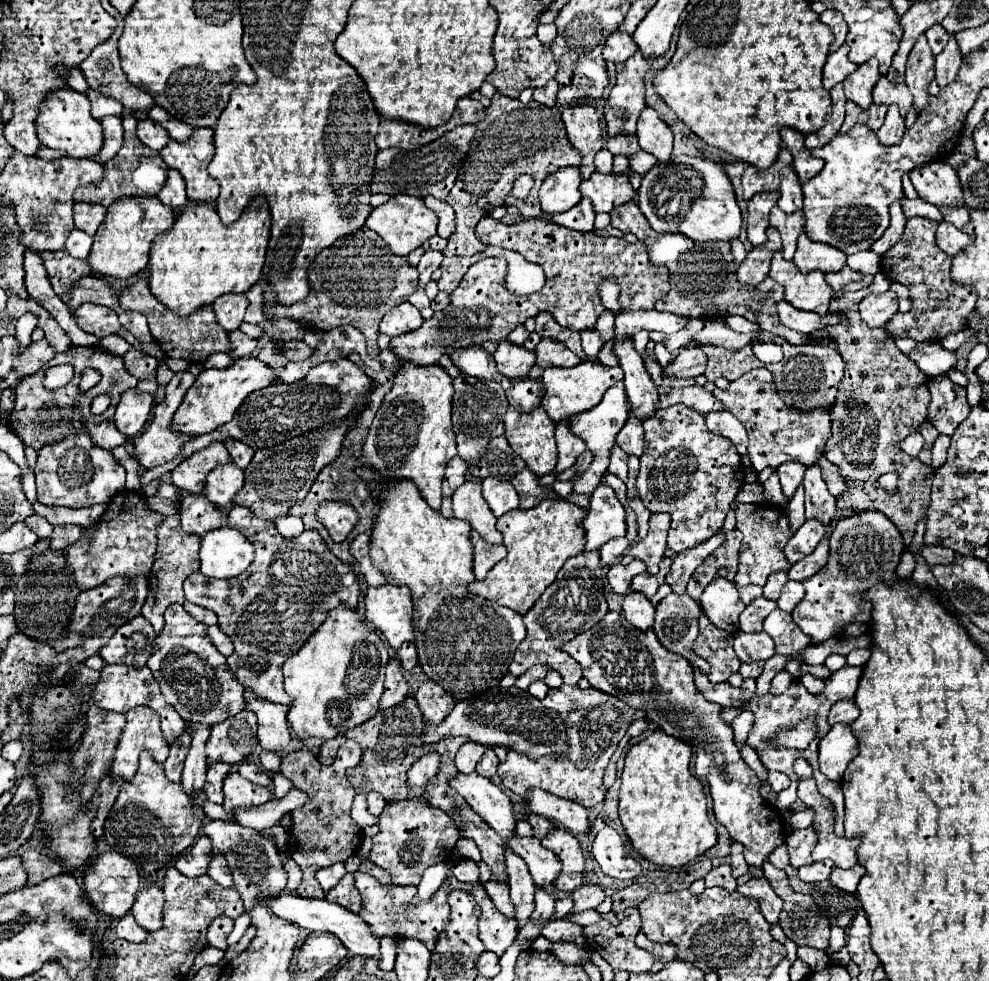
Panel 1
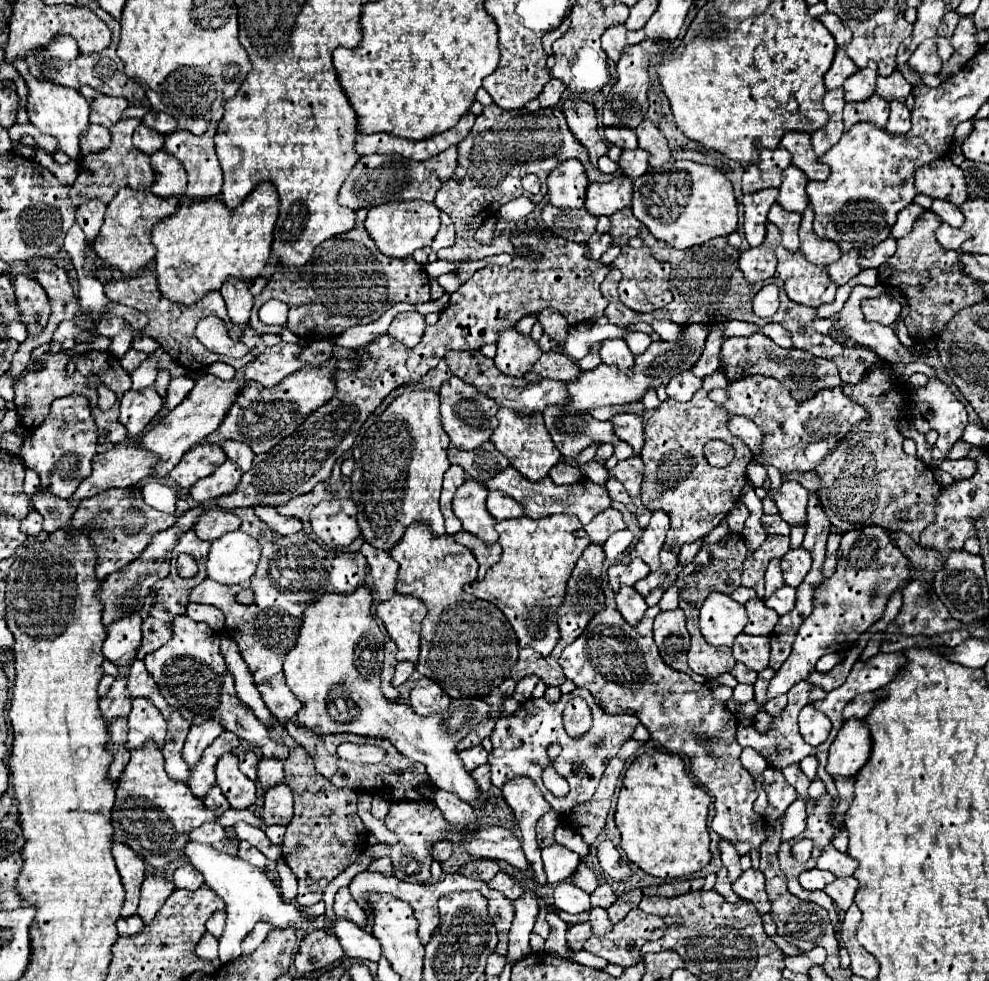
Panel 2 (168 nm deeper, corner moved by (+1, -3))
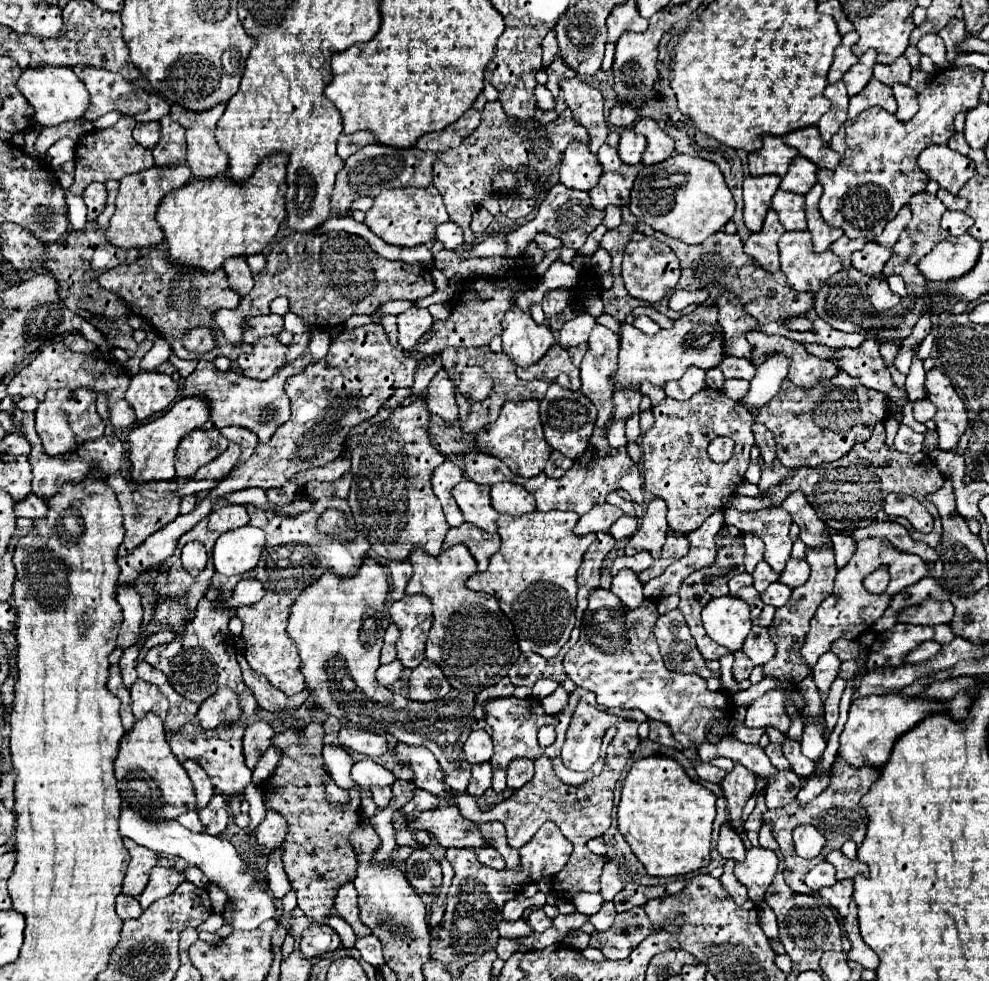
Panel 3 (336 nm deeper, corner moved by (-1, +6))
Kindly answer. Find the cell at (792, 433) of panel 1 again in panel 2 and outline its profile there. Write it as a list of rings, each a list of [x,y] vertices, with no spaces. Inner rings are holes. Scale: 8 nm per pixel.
[[[748,376],[732,382],[728,388],[730,398],[724,404],[726,410],[736,416],[748,416],[764,432],[762,452],[752,456],[752,462],[774,466],[780,472],[814,470],[850,434],[852,426],[870,422],[870,414],[856,400],[844,396],[842,386],[820,390],[804,402],[794,400],[790,390],[776,378],[766,376]]]

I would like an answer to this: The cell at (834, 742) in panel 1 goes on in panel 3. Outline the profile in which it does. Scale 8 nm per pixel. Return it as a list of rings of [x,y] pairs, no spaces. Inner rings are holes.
[[[958,693],[948,705],[934,703],[934,701],[922,701],[922,699],[912,699],[906,695],[868,695],[852,701],[848,721],[844,725],[844,731],[840,735],[840,749],[838,757],[848,761],[852,767],[864,767],[864,765],[876,765],[880,767],[886,763],[894,741],[912,729],[918,721],[922,721],[930,713],[938,713],[946,709],[952,717],[964,719],[970,707],[970,693]]]

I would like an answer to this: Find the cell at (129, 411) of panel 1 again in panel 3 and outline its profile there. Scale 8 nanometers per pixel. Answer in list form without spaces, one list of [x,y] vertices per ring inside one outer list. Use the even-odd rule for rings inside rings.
[[[140,371],[130,381],[126,401],[132,405],[138,423],[142,423],[144,419],[150,419],[152,415],[168,409],[170,403],[176,399],[176,393],[178,385],[172,381],[170,375]]]

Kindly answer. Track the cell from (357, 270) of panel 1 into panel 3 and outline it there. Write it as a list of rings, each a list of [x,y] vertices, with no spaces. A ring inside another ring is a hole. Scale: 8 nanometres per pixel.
[[[292,233],[272,247],[266,269],[254,275],[252,291],[240,301],[236,309],[220,309],[212,315],[214,325],[222,335],[234,343],[242,343],[240,321],[244,317],[266,315],[268,303],[284,295],[290,299],[290,311],[300,315],[314,329],[330,329],[346,323],[352,315],[376,313],[384,303],[394,299],[422,299],[436,291],[430,269],[422,263],[390,261],[380,257],[366,239],[346,233]]]

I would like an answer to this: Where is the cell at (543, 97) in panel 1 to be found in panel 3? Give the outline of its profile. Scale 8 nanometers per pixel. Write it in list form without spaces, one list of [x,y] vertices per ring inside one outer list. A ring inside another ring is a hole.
[[[556,57],[554,61],[552,61],[552,65],[548,67],[548,83],[546,83],[546,89],[554,95],[554,97],[558,97],[558,91],[560,91],[560,81],[562,79],[572,79],[572,77],[576,77],[576,73],[570,69],[570,67],[566,67],[564,65],[564,61],[560,59],[560,57]]]

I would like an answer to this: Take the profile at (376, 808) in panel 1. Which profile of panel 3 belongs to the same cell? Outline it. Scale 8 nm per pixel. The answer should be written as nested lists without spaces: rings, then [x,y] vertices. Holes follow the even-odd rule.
[[[374,787],[372,789],[372,799],[374,799],[374,803],[380,807],[380,809],[384,809],[388,803],[390,803],[390,797],[392,797],[392,791],[390,791],[390,787]]]

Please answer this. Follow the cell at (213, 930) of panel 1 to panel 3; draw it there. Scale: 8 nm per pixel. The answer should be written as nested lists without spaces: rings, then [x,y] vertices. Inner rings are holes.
[[[208,885],[208,893],[210,893],[212,909],[218,911],[218,913],[222,913],[224,907],[226,907],[226,899],[228,899],[228,895],[226,895],[224,891],[220,891],[218,887],[214,887],[214,885]]]

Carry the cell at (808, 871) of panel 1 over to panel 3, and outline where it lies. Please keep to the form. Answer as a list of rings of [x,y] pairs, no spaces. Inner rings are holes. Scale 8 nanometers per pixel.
[[[822,861],[818,863],[816,867],[812,867],[806,875],[806,885],[812,889],[812,891],[818,891],[820,887],[828,887],[828,885],[834,885],[836,883],[836,871],[834,871],[834,865],[830,865],[828,861]]]

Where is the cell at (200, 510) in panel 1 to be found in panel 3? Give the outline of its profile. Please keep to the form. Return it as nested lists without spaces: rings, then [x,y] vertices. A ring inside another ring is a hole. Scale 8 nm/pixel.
[[[222,505],[208,515],[208,529],[210,531],[232,531],[242,525],[248,525],[248,511],[244,505]]]

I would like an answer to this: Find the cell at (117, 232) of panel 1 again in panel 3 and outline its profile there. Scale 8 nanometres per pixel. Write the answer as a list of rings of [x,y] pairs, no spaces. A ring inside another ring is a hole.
[[[174,165],[174,167],[152,167],[128,177],[120,179],[120,189],[116,197],[116,211],[110,219],[110,225],[106,229],[106,239],[122,249],[144,249],[144,247],[156,247],[162,243],[164,233],[158,227],[154,215],[164,195],[168,195],[174,189],[184,187],[192,181],[192,173],[188,165]]]

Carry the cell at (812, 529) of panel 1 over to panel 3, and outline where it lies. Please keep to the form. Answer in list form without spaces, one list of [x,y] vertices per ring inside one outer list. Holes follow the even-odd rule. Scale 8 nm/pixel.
[[[788,559],[782,575],[780,575],[780,583],[788,585],[788,587],[800,587],[808,581],[810,577],[810,565],[806,563],[806,559]]]

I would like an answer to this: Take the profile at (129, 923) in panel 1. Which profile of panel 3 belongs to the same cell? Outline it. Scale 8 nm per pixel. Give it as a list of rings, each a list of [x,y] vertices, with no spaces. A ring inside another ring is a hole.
[[[118,895],[116,899],[116,913],[120,915],[122,921],[126,919],[136,919],[142,915],[142,907],[134,897],[126,897],[126,895]]]

